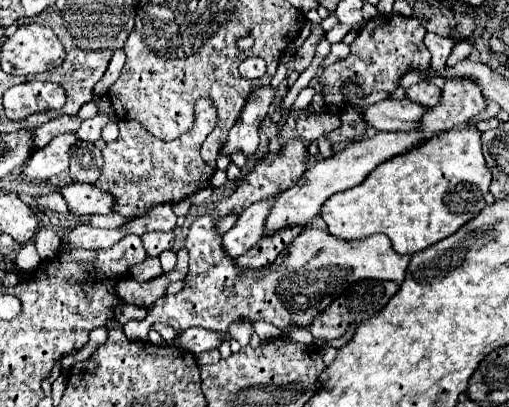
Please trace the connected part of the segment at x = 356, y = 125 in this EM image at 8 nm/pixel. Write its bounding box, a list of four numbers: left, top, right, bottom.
[328,106,364,144]

